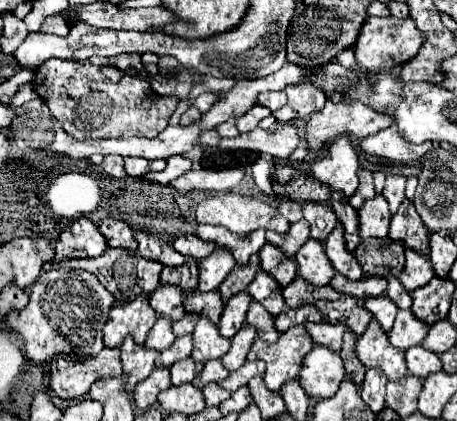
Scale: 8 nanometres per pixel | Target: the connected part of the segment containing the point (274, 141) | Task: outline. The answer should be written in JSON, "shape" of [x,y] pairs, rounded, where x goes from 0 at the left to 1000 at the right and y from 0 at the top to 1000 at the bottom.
{"shape":[[[628,290],[619,299],[606,299],[602,309],[558,304],[514,328],[484,328],[479,352],[484,356],[554,356],[611,380],[628,380],[654,342],[659,342],[654,299],[641,290]]]}

